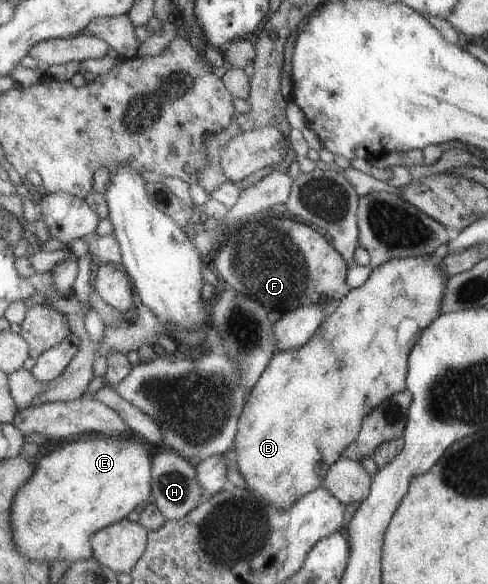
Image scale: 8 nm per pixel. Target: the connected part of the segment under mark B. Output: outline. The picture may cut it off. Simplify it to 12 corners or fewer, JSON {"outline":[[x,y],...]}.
{"outline":[[385,261],[245,396],[242,488],[322,485],[405,389],[448,278]]}

